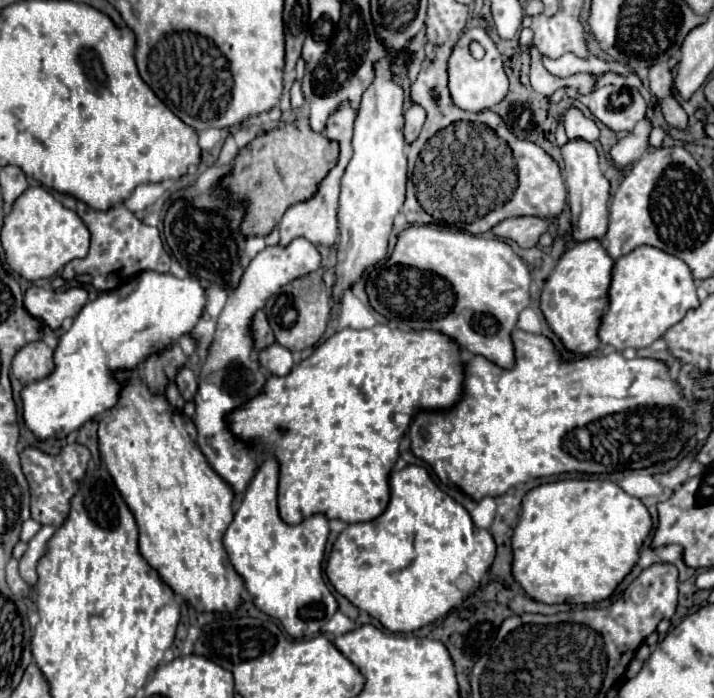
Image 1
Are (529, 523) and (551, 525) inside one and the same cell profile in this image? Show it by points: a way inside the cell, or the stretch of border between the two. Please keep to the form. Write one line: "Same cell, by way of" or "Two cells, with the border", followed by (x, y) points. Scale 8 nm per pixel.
Same cell, by way of (539, 526)

